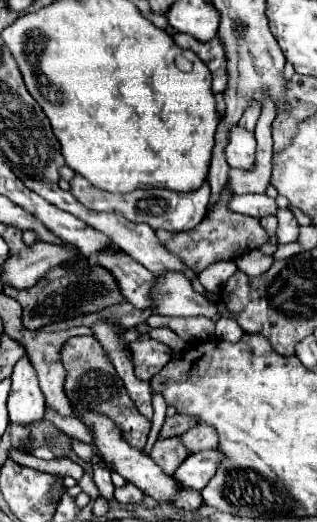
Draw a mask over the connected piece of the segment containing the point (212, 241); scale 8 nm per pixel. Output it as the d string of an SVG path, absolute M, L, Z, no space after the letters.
M226 189L222 193L218 205L212 209L212 213L208 217L204 217L204 221L200 225L196 225L194 229L182 231L182 233L170 233L170 231L158 229L156 237L170 253L178 255L182 259L182 263L188 265L196 273L204 271L208 265L212 265L216 261L234 261L252 249L260 249L264 243L268 243L268 233L260 227L258 219L228 211L230 197L232 197L232 193Z

